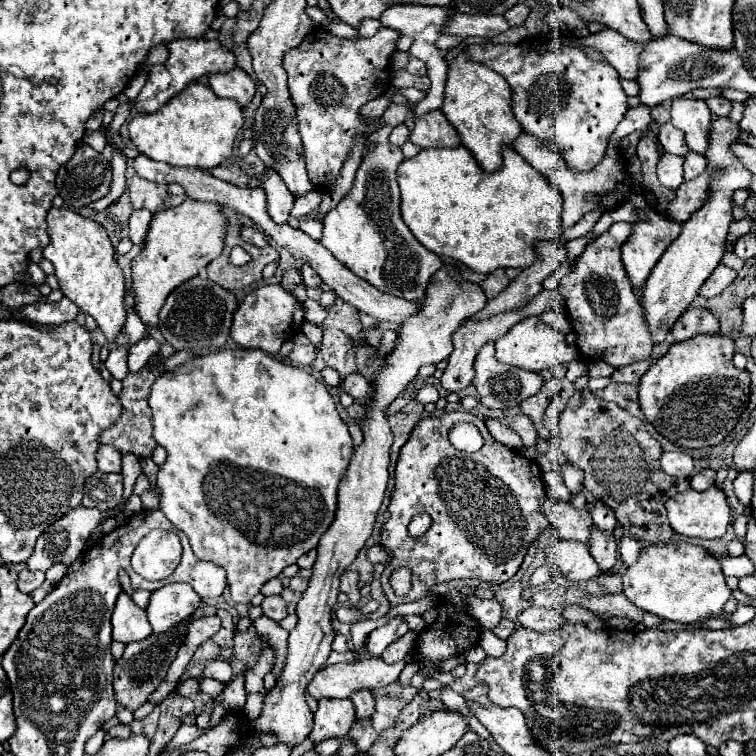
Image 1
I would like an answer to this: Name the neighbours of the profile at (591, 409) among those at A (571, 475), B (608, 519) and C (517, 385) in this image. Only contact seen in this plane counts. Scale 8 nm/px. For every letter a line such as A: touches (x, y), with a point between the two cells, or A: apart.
A: touches (581, 469)
B: touches (608, 506)
C: apart

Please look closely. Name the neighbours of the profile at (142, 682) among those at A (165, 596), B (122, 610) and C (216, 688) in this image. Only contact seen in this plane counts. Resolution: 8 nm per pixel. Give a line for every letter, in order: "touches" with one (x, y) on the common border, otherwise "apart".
A: touches (164, 631)
B: touches (139, 640)
C: apart

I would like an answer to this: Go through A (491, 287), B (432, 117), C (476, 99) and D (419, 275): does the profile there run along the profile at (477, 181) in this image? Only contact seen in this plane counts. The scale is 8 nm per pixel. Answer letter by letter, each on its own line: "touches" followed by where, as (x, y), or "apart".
A: touches (496, 269)
B: touches (441, 147)
C: touches (477, 160)
D: touches (403, 218)

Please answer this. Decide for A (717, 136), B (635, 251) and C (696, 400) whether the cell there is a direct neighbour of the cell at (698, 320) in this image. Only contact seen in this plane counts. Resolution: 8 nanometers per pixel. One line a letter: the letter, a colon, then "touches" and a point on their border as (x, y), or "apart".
A: touches (679, 318)
B: apart
C: touches (698, 335)

